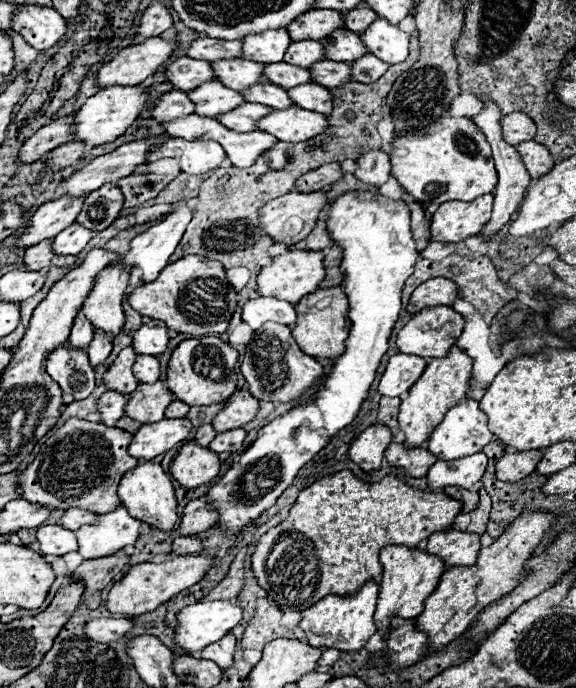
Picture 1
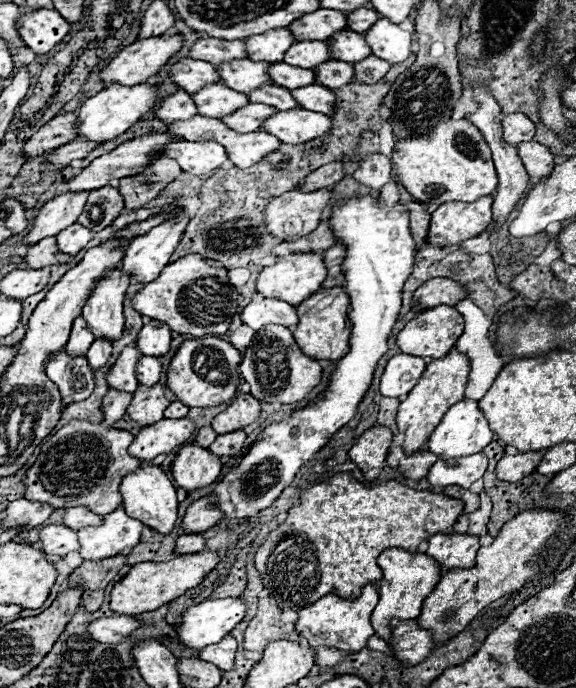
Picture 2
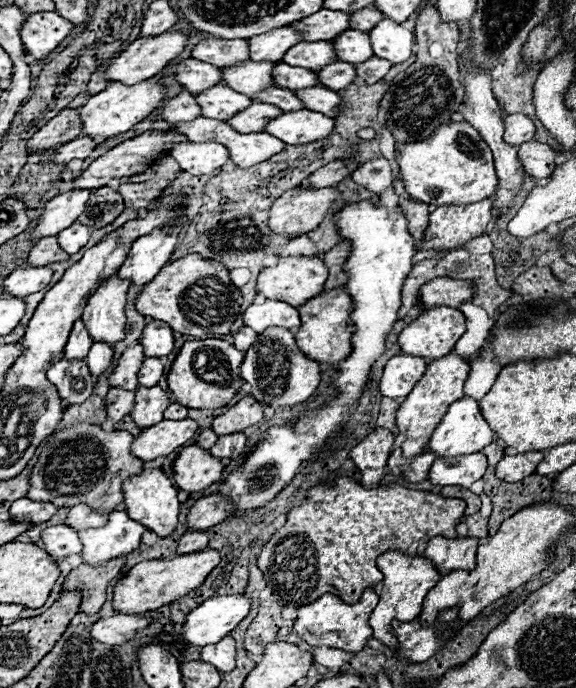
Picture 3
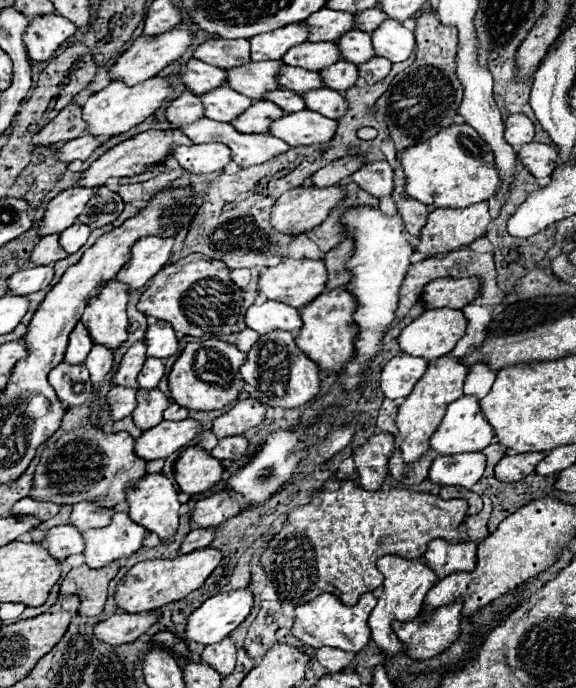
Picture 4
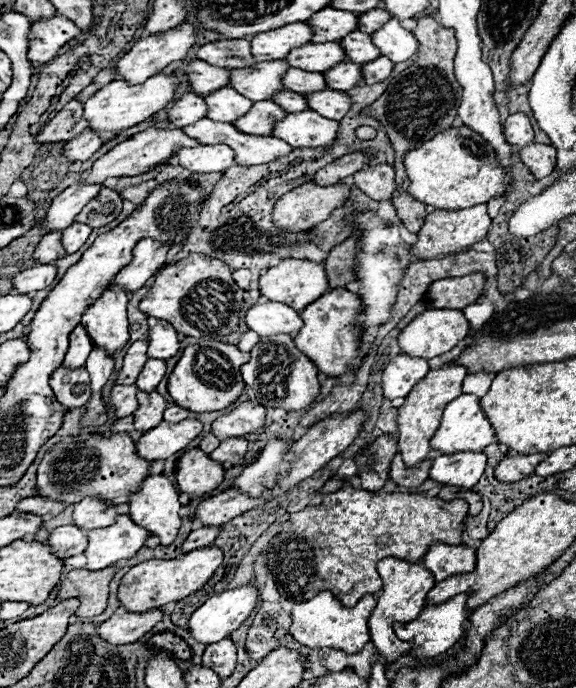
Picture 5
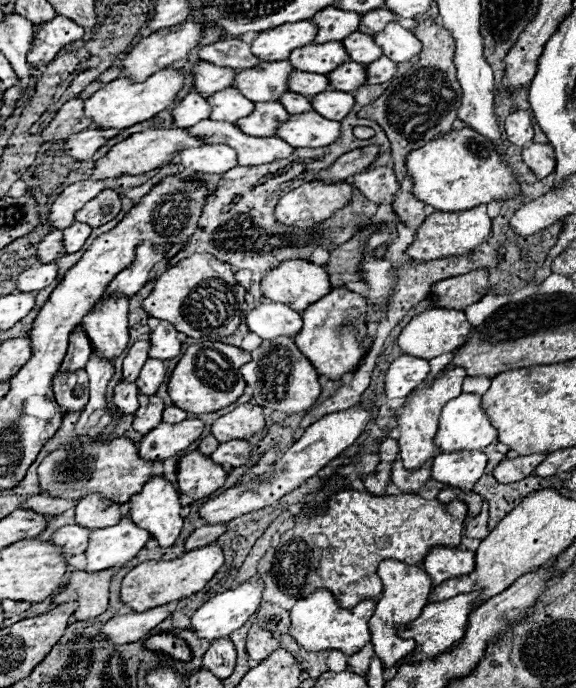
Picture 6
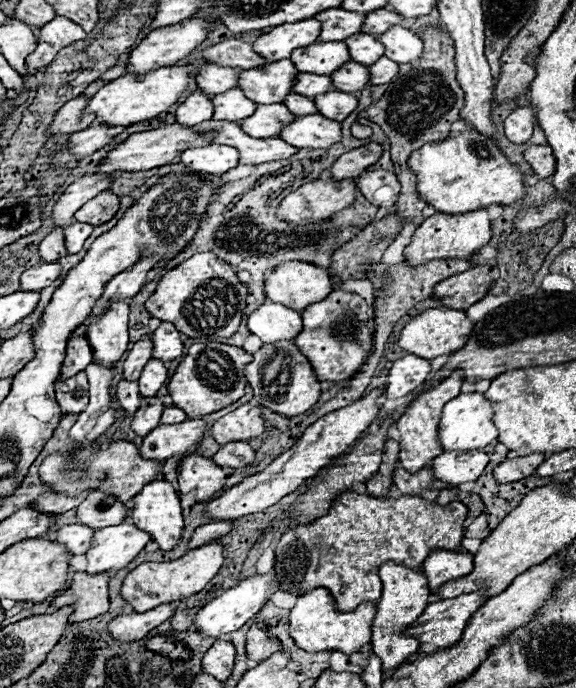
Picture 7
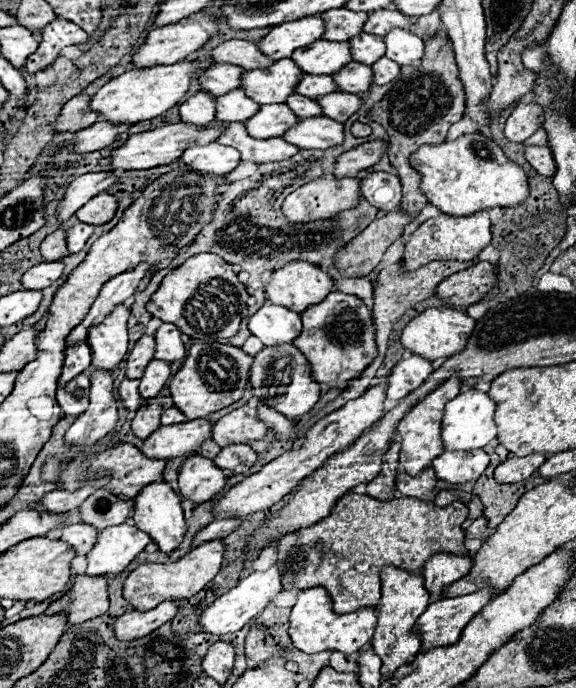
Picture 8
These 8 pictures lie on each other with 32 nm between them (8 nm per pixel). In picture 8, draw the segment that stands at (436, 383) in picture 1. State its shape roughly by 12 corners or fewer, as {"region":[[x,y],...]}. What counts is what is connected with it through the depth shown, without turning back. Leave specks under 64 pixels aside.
{"region":[[458,376],[398,422],[400,464],[420,474],[444,452],[440,422],[460,394]]}

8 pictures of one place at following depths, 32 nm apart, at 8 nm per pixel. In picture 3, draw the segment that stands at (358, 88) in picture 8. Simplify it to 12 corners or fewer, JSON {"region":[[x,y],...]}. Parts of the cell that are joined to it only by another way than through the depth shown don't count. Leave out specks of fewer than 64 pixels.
{"region":[[330,64],[316,72],[320,84],[342,90],[356,80],[354,64]]}

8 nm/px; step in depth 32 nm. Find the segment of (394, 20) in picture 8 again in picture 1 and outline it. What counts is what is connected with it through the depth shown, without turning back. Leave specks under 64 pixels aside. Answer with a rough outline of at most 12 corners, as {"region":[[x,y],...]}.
{"region":[[354,8],[342,14],[352,32],[366,30],[378,18],[370,8]]}

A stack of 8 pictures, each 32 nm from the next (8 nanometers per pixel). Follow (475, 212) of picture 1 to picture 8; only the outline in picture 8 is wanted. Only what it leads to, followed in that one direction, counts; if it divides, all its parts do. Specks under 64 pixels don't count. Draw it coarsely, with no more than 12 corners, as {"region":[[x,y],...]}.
{"region":[[440,214],[406,244],[402,266],[474,260],[490,244],[490,220]]}

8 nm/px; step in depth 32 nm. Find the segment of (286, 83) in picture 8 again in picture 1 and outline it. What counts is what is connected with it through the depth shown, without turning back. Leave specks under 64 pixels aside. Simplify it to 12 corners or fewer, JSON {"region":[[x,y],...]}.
{"region":[[216,60],[218,82],[232,90],[246,90],[266,82],[264,64],[250,60]]}

